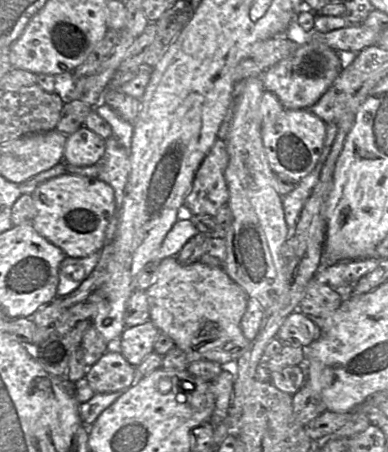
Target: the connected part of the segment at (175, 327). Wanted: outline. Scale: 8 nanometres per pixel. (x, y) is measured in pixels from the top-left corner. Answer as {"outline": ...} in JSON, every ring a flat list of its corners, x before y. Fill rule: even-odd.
{"outline":[[167,257,160,261,156,276,146,290,150,310,150,321,169,335,175,346,183,350,189,363,204,359,214,361,222,366,222,370,232,364,251,344,241,329,241,319,246,311,249,295,225,272,221,266,208,266,197,261,190,265,182,265,176,257]]}

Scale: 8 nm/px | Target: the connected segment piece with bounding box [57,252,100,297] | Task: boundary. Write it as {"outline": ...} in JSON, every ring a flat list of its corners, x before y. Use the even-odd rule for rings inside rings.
{"outline":[[100,252,92,253,83,258,66,256,59,267,57,296,62,297,76,290,92,273,99,258]]}

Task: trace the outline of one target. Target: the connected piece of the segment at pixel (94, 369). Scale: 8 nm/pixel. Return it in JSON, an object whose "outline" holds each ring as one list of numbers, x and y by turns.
{"outline":[[110,347,100,359,87,369,84,382,96,393,126,390,139,376,117,347]]}

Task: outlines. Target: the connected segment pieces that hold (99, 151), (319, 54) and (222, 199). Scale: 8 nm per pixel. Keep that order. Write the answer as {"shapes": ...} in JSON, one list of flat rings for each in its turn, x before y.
{"shapes":[[[81,126,67,137,62,162,81,167,91,166,100,161,104,150,105,140]],[[310,39,261,76,265,91,274,93,284,109,309,109,332,86,344,69,339,52,320,40]],[[216,139,196,171,191,190,183,204,191,215,205,214,215,216,219,208,228,202,228,188,224,176,227,164,228,153,225,142]]]}

